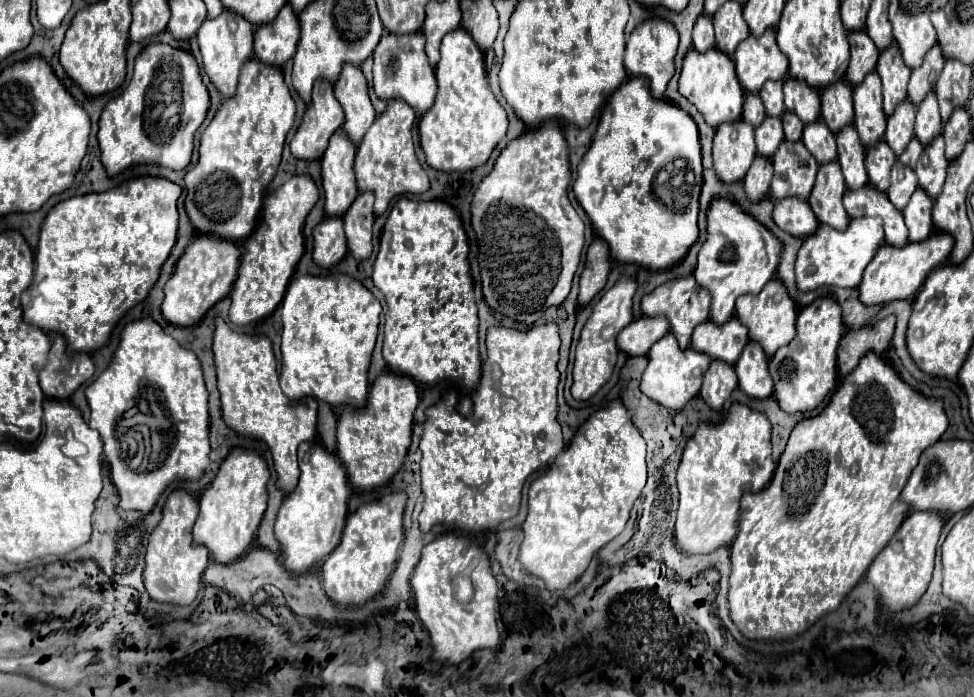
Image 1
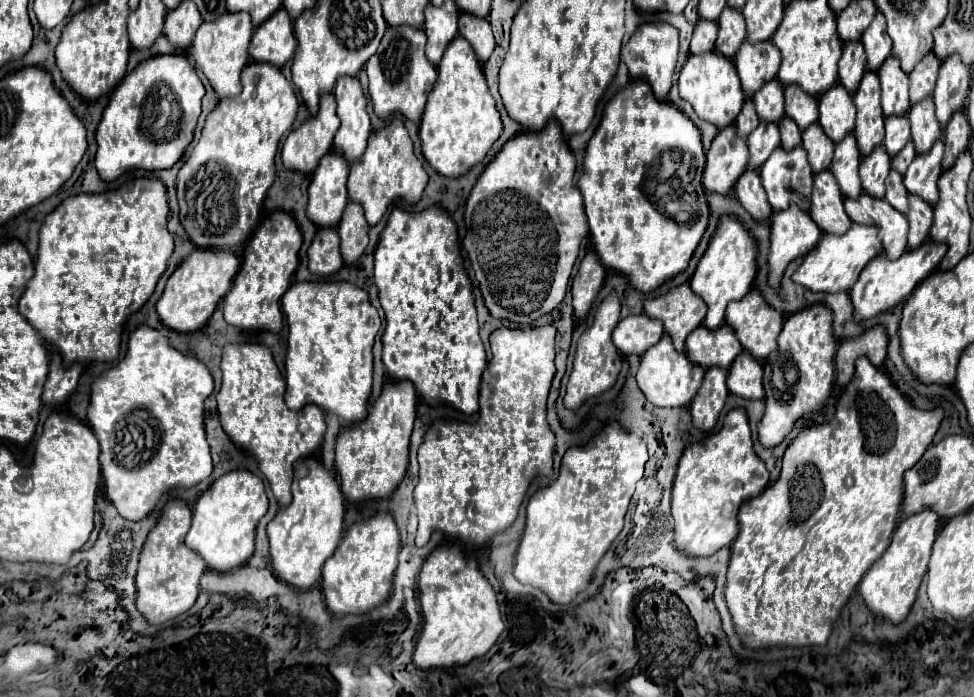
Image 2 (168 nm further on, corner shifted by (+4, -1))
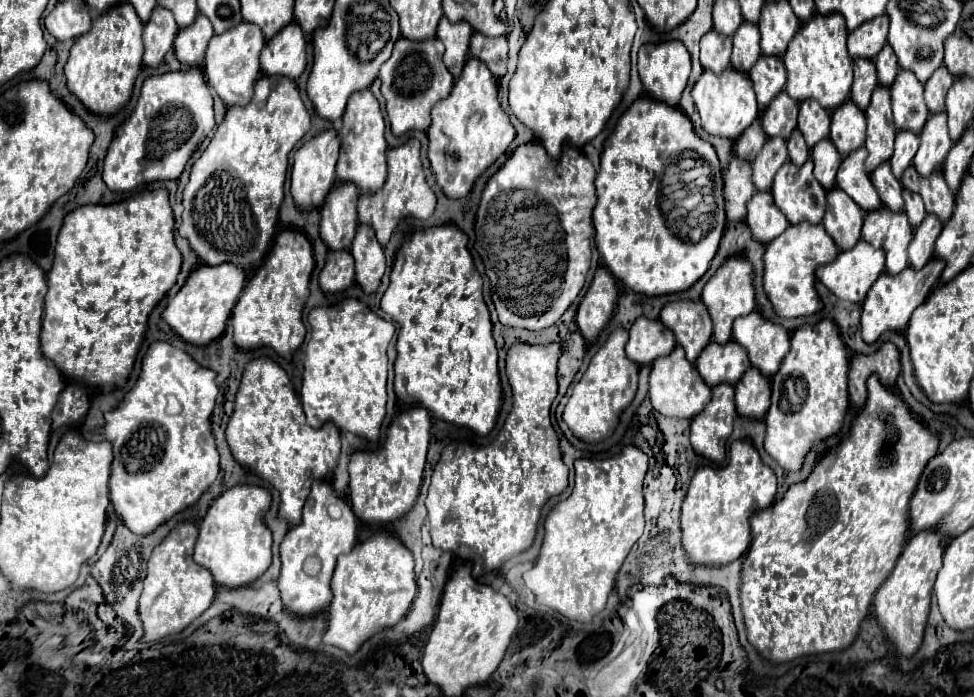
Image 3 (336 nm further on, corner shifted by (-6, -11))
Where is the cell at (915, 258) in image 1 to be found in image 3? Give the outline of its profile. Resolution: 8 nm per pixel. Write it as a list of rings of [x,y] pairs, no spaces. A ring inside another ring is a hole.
[[[933,257],[923,269],[907,267],[899,275],[881,273],[881,277],[873,283],[873,287],[869,289],[869,293],[867,293],[867,297],[861,305],[863,307],[863,313],[861,313],[863,341],[873,343],[885,331],[903,331],[909,323],[909,317],[911,317],[913,309],[917,309],[917,305],[921,305],[927,299],[933,285],[941,277],[943,269],[945,269],[945,261],[941,261],[939,257]]]

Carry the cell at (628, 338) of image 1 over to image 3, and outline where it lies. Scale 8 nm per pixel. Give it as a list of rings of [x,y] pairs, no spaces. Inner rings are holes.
[[[639,317],[629,329],[629,341],[625,353],[639,365],[653,363],[657,357],[669,355],[675,347],[673,333],[661,323],[647,317]]]

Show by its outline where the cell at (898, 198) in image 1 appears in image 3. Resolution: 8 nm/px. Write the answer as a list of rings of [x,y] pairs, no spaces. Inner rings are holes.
[[[903,189],[903,199],[905,199],[905,213],[909,217],[909,223],[913,229],[917,229],[923,221],[923,217],[927,215],[925,207],[923,207],[923,201],[921,201],[921,195],[919,193],[913,193],[909,189]]]

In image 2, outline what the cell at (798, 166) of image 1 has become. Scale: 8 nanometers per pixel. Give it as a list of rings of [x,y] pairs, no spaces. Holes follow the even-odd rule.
[[[801,145],[795,147],[793,151],[785,151],[785,149],[777,147],[773,151],[773,155],[769,155],[769,159],[761,165],[759,177],[761,177],[761,183],[767,191],[769,203],[775,207],[775,211],[787,209],[789,205],[797,205],[803,211],[809,211],[811,189],[813,189],[813,171],[807,163],[807,157],[805,157],[805,151]]]

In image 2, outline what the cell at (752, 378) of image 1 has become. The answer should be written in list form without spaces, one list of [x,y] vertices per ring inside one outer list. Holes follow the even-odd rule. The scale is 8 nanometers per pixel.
[[[747,351],[739,353],[733,361],[727,377],[727,387],[733,395],[743,399],[763,399],[763,369],[761,365],[747,355]]]

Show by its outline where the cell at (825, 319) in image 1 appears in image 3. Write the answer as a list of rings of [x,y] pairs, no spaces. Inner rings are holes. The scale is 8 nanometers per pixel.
[[[821,319],[815,325],[803,325],[791,335],[791,351],[781,369],[771,377],[771,407],[765,415],[767,435],[765,451],[783,469],[801,469],[803,457],[815,441],[835,435],[849,407],[847,393],[849,353],[839,337],[835,321]]]

